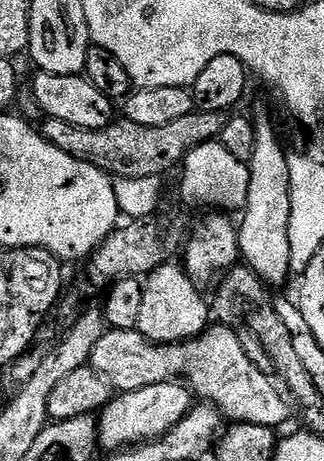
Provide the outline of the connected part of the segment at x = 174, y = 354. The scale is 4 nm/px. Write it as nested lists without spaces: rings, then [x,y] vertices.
[[[209,326],[202,335],[192,340],[182,340],[178,344],[154,344],[141,332],[114,328],[98,338],[90,366],[117,393],[142,390],[142,386],[166,384],[175,378],[187,385],[201,401],[220,409],[227,419],[229,416],[229,421],[279,429],[279,424],[286,423],[294,416],[293,405],[278,387],[277,381],[271,375],[268,377],[248,357],[244,344],[245,341],[237,332],[223,326]]]

